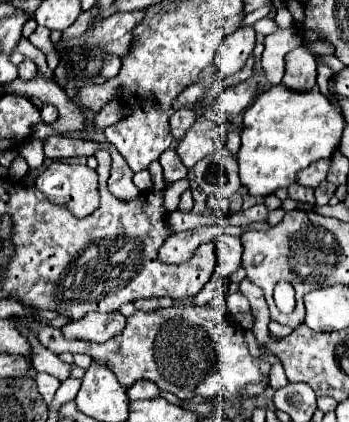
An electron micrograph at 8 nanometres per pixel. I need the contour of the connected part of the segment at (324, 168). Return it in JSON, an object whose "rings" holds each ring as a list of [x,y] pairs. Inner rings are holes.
{"rings":[[[325,158],[325,160],[319,160],[313,166],[305,168],[301,172],[301,176],[297,178],[297,182],[303,184],[303,186],[313,186],[313,188],[319,186],[319,182],[323,182],[327,172],[329,172],[329,162],[331,162],[331,158]]]}

